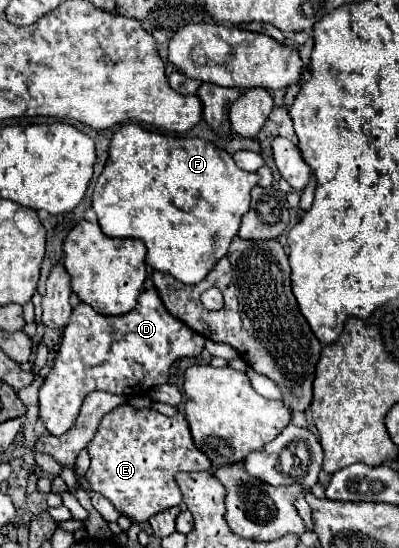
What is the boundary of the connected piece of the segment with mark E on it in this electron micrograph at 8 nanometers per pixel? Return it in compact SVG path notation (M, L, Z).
M120 404L102 418L86 452L92 460L86 472L90 490L108 498L118 512L138 524L182 502L182 492L174 480L176 472L210 468L210 460L194 446L182 414L168 418L150 408L134 408L130 404Z

